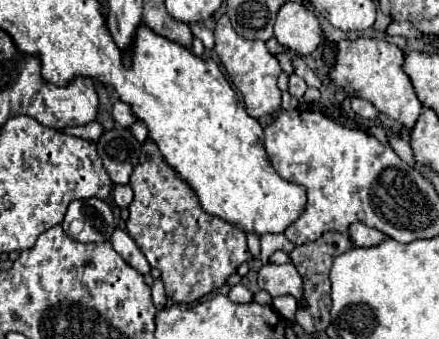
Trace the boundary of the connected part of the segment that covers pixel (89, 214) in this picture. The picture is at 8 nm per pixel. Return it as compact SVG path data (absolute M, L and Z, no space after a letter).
M99 198L75 200L69 204L65 220L61 222L67 234L69 234L69 224L73 220L81 220L85 224L85 228L77 236L79 242L107 242L111 240L111 234L117 228L111 206Z

